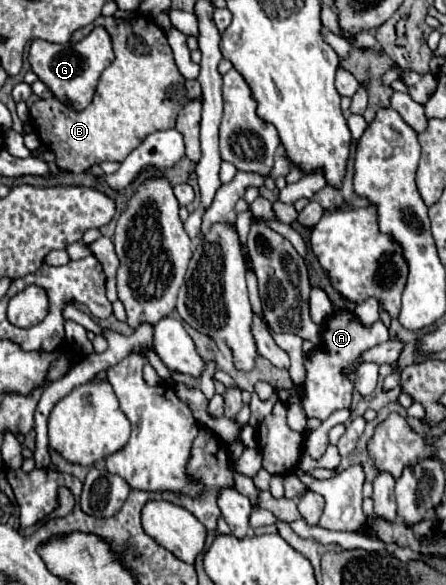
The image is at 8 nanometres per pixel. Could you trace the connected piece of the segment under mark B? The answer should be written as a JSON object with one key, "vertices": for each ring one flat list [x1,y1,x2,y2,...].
{"vertices":[[99,17,89,27,71,35,71,43,85,39,95,27,105,27,111,35,115,59,101,73,93,101,83,111,73,111,57,97,39,97,29,113,41,143,55,153,57,167,71,173,83,173,103,161,123,161,137,143,149,133,175,127,177,113,189,99,199,97,201,89,195,79,185,79,173,61,167,35,149,19,123,23,113,17]]}

